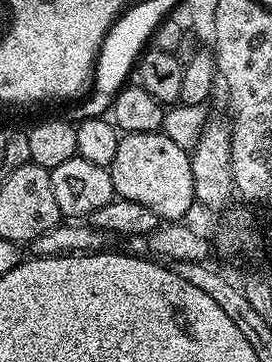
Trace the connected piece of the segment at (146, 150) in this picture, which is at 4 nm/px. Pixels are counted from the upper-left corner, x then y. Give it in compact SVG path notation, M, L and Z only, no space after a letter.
M163 132L157 133L123 133L117 143L117 155L113 155L110 165L113 187L119 197L129 199L133 203L141 203L141 207L149 207L149 211L156 213L164 222L183 221L191 205L196 204L194 193L193 167L191 153L182 149L173 139L169 139Z

